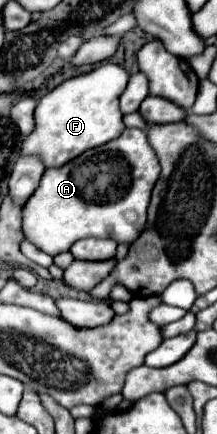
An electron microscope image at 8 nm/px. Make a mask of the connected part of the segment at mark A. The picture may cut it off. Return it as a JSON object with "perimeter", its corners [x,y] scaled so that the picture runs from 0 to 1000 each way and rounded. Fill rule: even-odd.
{"perimeter":[[[576,297],[539,320],[410,343],[382,357],[346,362],[327,376],[272,389],[217,389],[189,408],[180,431],[143,449],[143,459],[106,477],[106,541],[124,555],[171,560],[171,569],[226,588],[272,588],[318,578],[318,569],[401,546],[438,551],[521,551],[530,560],[613,560],[677,509],[677,472],[696,459],[696,440],[714,417],[733,412],[742,385],[714,348],[696,343],[668,302],[650,297]]]}

